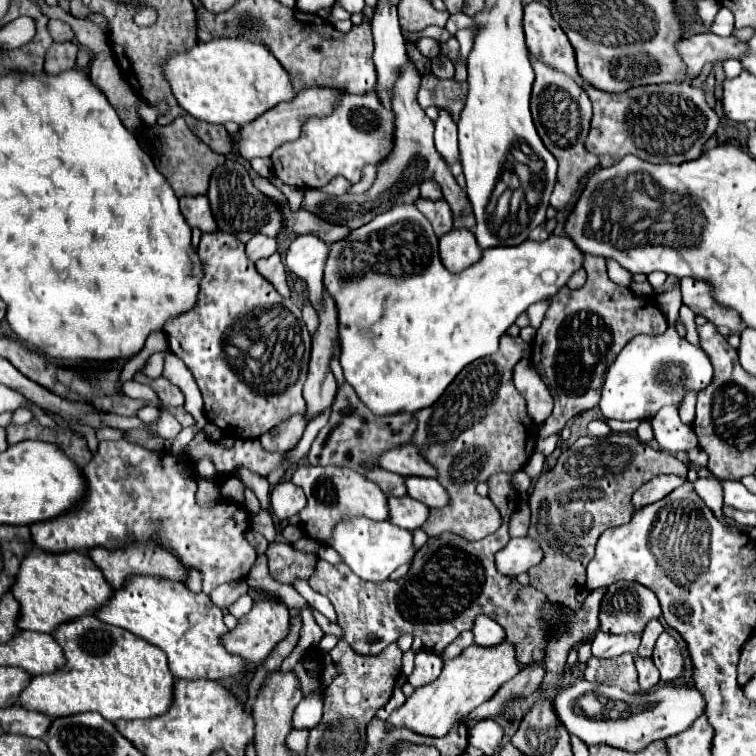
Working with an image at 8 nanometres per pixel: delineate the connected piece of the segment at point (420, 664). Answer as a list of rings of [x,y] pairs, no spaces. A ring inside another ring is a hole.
[[[422,650],[418,656],[416,656],[416,666],[414,666],[414,672],[408,676],[408,682],[418,688],[422,684],[428,684],[432,680],[436,680],[440,676],[440,670],[442,670],[442,658],[438,658],[436,654],[428,652],[428,650]]]

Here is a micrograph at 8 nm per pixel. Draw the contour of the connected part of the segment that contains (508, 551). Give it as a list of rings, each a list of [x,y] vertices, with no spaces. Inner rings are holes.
[[[512,538],[496,552],[496,568],[506,576],[518,576],[542,560],[542,550],[530,538]]]

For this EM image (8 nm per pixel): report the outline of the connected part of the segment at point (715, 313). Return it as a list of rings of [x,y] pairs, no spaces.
[[[682,278],[682,302],[692,308],[696,314],[704,316],[706,320],[714,322],[716,326],[728,326],[732,332],[740,334],[744,330],[744,322],[740,316],[722,304],[716,302],[712,294],[712,286],[704,280]]]

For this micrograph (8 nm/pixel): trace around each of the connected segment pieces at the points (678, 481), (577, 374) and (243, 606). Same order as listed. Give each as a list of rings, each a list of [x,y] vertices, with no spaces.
[[[656,476],[654,480],[646,482],[644,486],[640,486],[634,496],[632,496],[632,504],[634,508],[642,508],[646,504],[652,504],[652,502],[658,502],[662,500],[664,496],[668,496],[674,488],[682,486],[682,478],[676,478],[676,476]]]
[[[584,254],[584,268],[590,268],[588,272],[588,280],[582,288],[578,290],[570,290],[570,288],[562,288],[550,302],[546,316],[542,320],[542,326],[538,328],[534,342],[532,342],[532,364],[536,368],[536,372],[540,374],[540,378],[544,380],[544,384],[548,384],[548,390],[554,398],[554,410],[552,414],[546,418],[546,422],[540,428],[540,438],[548,438],[552,434],[558,434],[572,418],[576,418],[578,414],[594,408],[600,400],[600,390],[604,384],[604,376],[608,366],[614,362],[614,358],[618,356],[618,352],[638,334],[646,334],[646,336],[660,336],[666,332],[668,324],[664,314],[652,306],[648,300],[644,298],[636,298],[626,286],[614,284],[608,274],[606,274],[606,262],[602,256],[594,256],[594,254]]]
[[[244,594],[244,596],[240,596],[228,610],[230,610],[230,614],[232,614],[234,618],[240,618],[240,616],[244,616],[244,614],[250,612],[252,602],[254,602],[254,600],[250,598],[250,594]]]

